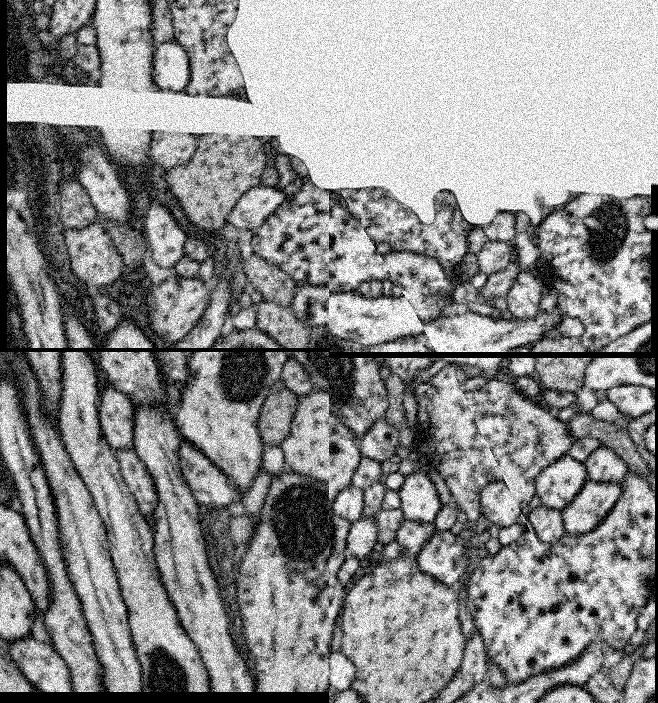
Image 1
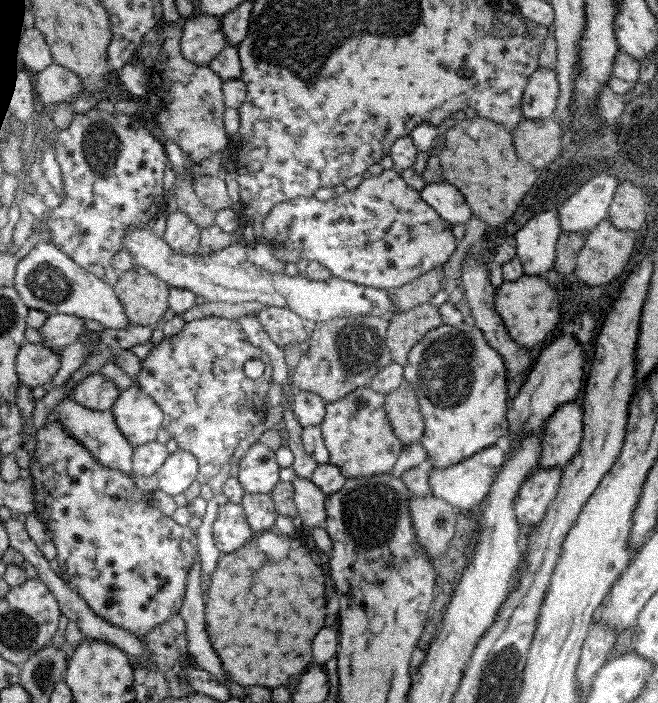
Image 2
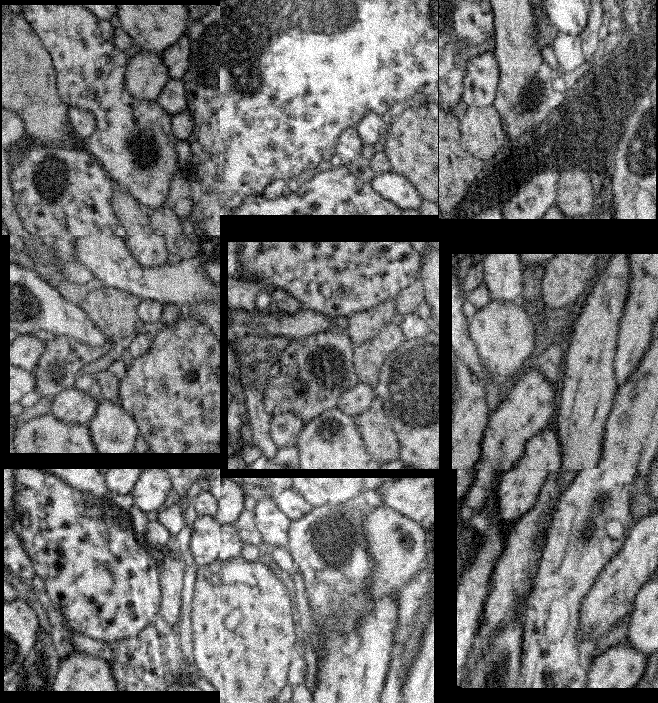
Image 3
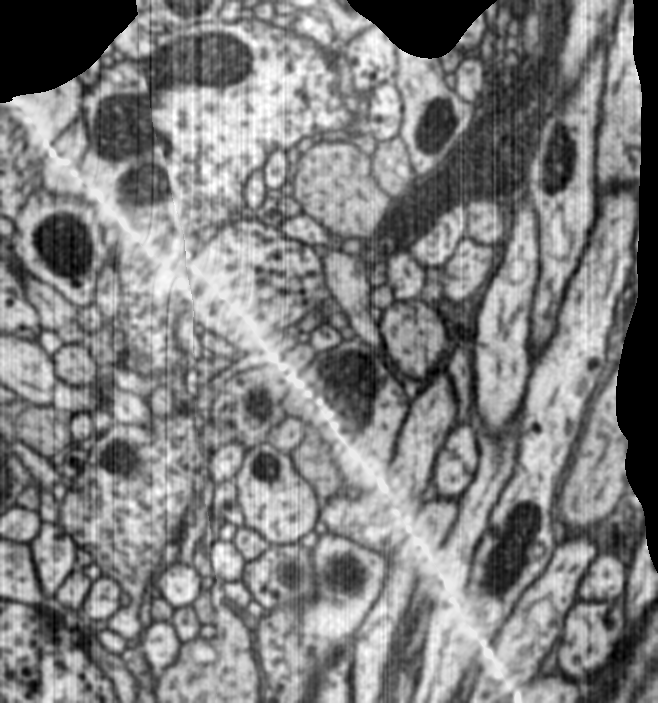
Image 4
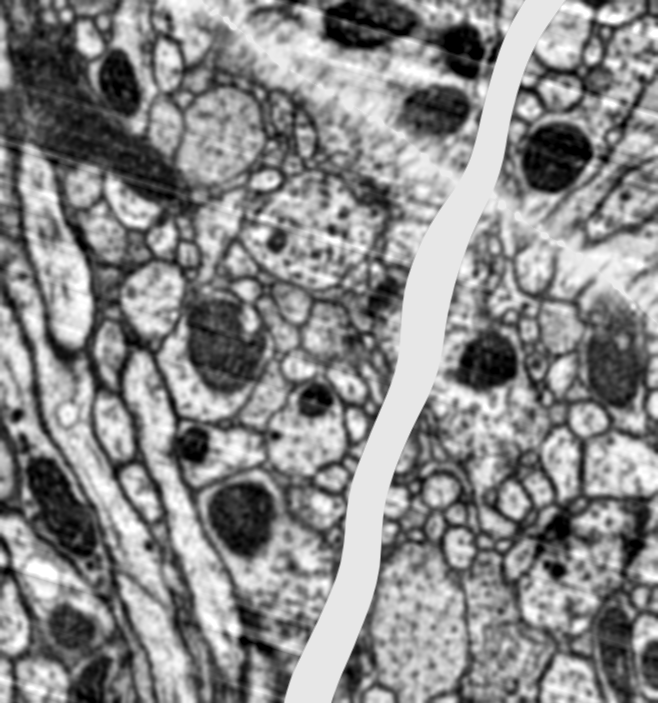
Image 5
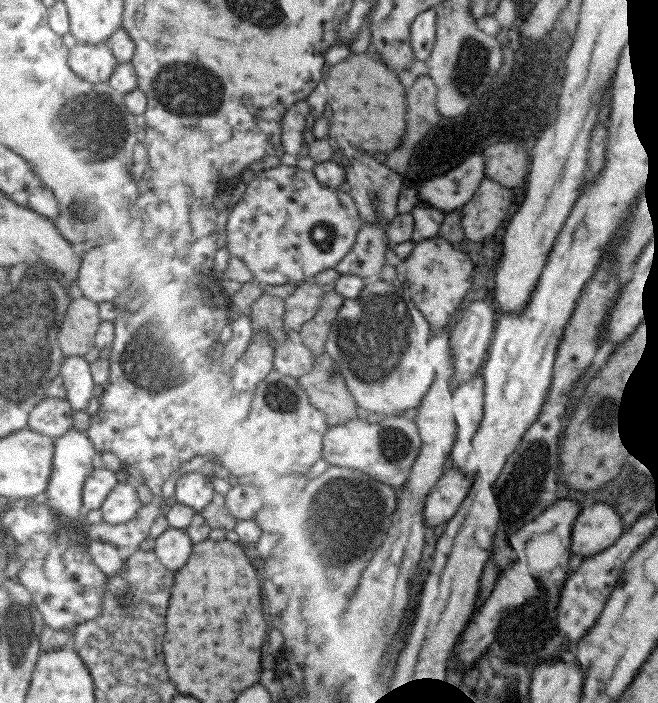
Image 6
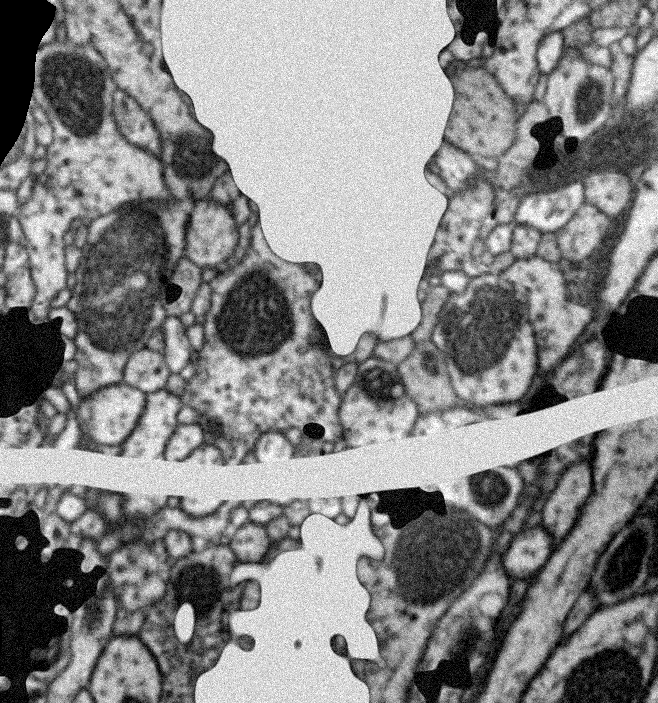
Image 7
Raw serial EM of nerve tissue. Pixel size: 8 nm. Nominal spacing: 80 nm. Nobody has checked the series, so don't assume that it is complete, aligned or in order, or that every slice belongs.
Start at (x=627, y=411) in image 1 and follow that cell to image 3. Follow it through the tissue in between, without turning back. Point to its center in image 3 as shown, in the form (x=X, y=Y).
(x=26, y=352)

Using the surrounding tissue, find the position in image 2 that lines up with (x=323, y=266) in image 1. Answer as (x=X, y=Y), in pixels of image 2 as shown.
(x=378, y=263)

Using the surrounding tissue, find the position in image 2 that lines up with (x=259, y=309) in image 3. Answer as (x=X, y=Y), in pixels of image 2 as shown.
(x=294, y=281)

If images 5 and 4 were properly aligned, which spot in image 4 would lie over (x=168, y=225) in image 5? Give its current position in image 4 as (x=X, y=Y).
(x=399, y=268)

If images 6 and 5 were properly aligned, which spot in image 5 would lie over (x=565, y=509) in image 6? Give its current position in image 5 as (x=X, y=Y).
(x=18, y=532)

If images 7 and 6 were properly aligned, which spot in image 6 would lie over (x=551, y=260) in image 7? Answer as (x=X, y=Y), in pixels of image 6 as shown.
(x=456, y=244)

